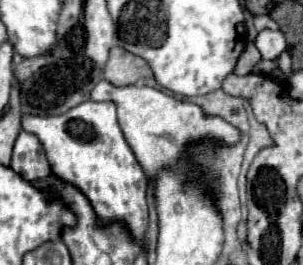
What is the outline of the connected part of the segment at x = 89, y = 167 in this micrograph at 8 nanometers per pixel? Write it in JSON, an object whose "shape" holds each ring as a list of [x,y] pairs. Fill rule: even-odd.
{"shape":[[[85,101],[83,105],[77,105],[75,109],[69,109],[67,113],[55,117],[23,115],[21,127],[27,133],[39,137],[53,173],[79,187],[87,195],[97,211],[97,217],[103,223],[125,223],[131,235],[141,245],[145,245],[147,177],[119,129],[115,105],[111,101]]]}

